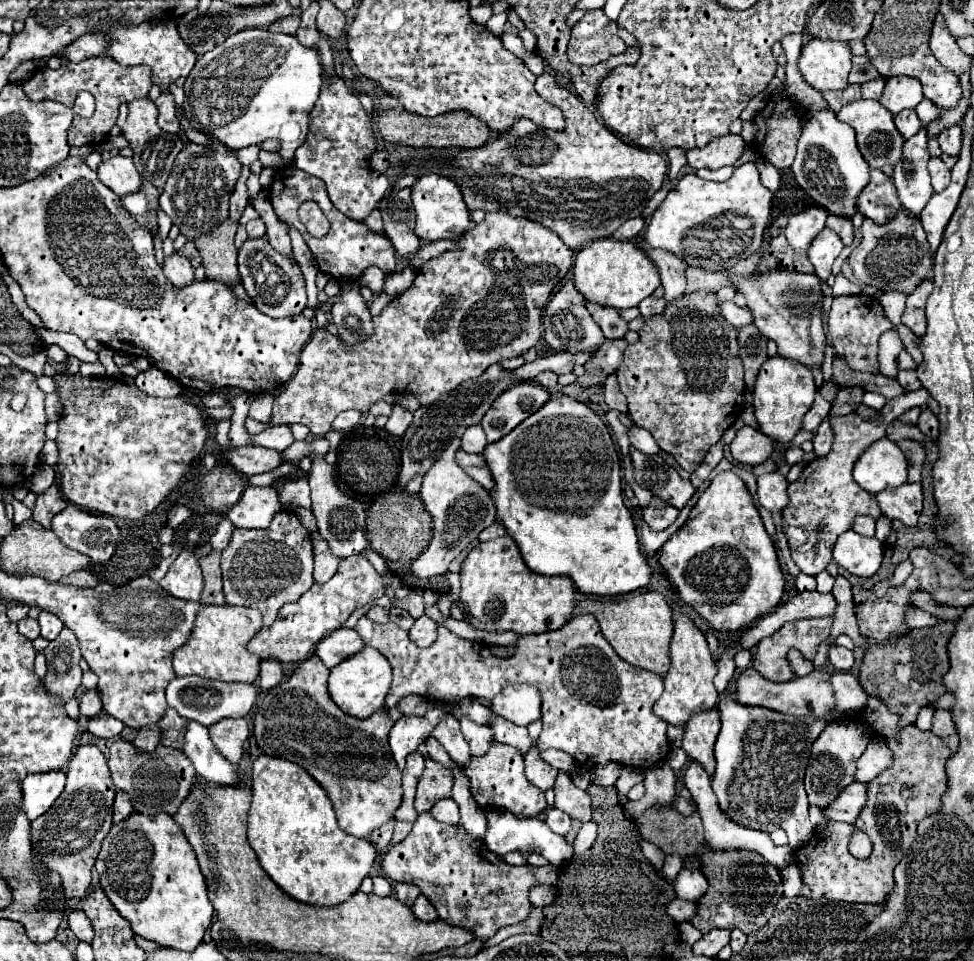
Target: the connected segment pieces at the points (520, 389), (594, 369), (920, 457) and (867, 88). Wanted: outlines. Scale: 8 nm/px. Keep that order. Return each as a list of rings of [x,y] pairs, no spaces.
[[[519,384],[511,390],[503,392],[491,406],[491,410],[483,416],[483,430],[487,434],[487,442],[497,442],[505,434],[509,434],[515,426],[519,426],[525,418],[535,414],[547,400],[549,392],[543,386],[535,384]]]
[[[623,338],[621,340],[605,340],[601,344],[601,350],[591,358],[589,364],[585,364],[585,374],[577,378],[581,388],[603,384],[605,378],[617,370],[625,348],[627,348],[627,342]]]
[[[901,440],[897,442],[899,448],[905,452],[909,462],[909,482],[921,482],[921,466],[925,460],[925,448],[917,440]]]
[[[875,78],[875,80],[869,80],[869,82],[861,84],[863,98],[871,98],[871,100],[879,100],[881,94],[883,94],[883,88],[885,88],[885,80],[883,78]]]

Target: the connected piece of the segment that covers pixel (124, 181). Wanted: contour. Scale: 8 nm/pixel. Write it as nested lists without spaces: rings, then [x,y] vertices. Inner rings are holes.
[[[113,156],[105,162],[101,162],[97,168],[97,176],[117,196],[125,196],[129,192],[139,192],[139,188],[141,188],[141,176],[139,176],[133,160],[125,158],[125,156]]]

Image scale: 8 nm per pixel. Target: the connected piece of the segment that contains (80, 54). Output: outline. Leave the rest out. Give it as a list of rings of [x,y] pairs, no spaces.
[[[83,34],[77,40],[73,40],[61,54],[59,58],[65,58],[69,62],[81,62],[83,58],[89,56],[105,56],[107,52],[107,40],[95,38],[95,34]]]

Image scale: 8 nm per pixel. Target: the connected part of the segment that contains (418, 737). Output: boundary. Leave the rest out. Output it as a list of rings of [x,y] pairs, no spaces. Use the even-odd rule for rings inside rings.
[[[431,704],[425,716],[403,716],[401,720],[395,722],[395,726],[389,732],[389,744],[399,770],[403,770],[405,758],[411,752],[415,752],[417,746],[431,736],[431,730],[435,730],[441,716],[447,714],[441,708],[443,706]]]

